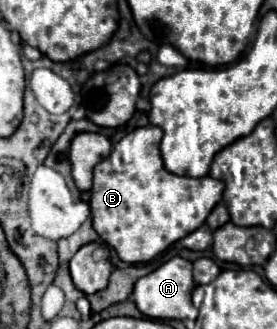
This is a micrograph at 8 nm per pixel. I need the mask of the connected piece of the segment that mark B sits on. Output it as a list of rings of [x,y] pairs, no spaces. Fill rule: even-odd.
[[[138,127],[118,141],[114,151],[94,169],[90,199],[94,231],[114,247],[118,257],[126,263],[146,263],[154,259],[172,243],[196,231],[222,201],[222,181],[210,175],[194,179],[166,171],[158,151],[160,139],[160,127]]]

